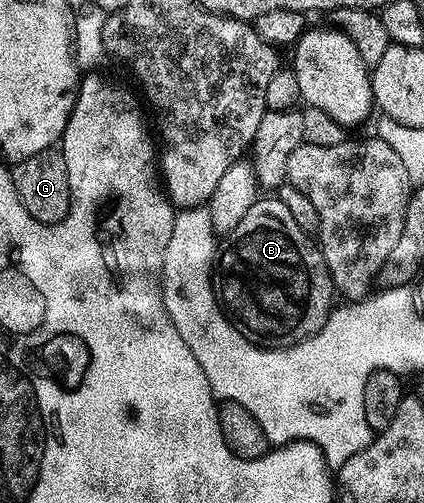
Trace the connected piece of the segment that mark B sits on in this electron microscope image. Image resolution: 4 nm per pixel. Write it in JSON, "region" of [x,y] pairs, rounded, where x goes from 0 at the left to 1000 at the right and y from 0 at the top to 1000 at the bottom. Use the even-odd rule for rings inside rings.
{"region":[[[608,392],[592,408],[592,414],[575,425],[575,431],[568,433],[566,443],[547,455],[540,467],[531,469],[526,483],[533,485],[528,485],[526,491],[521,485],[519,497],[509,507],[509,545],[502,549],[500,561],[514,588],[514,604],[524,608],[524,618],[533,624],[535,634],[540,634],[561,656],[575,662],[580,674],[630,694],[672,694],[693,690],[703,682],[715,682],[726,670],[748,666],[757,650],[774,638],[778,620],[790,608],[792,596],[788,596],[788,586],[792,588],[792,573],[778,549],[774,527],[759,509],[757,489],[733,473],[726,461],[708,455],[708,447],[698,447],[698,437],[689,433],[689,423],[679,416],[679,408],[670,408],[651,392],[637,392],[637,396]]]}

